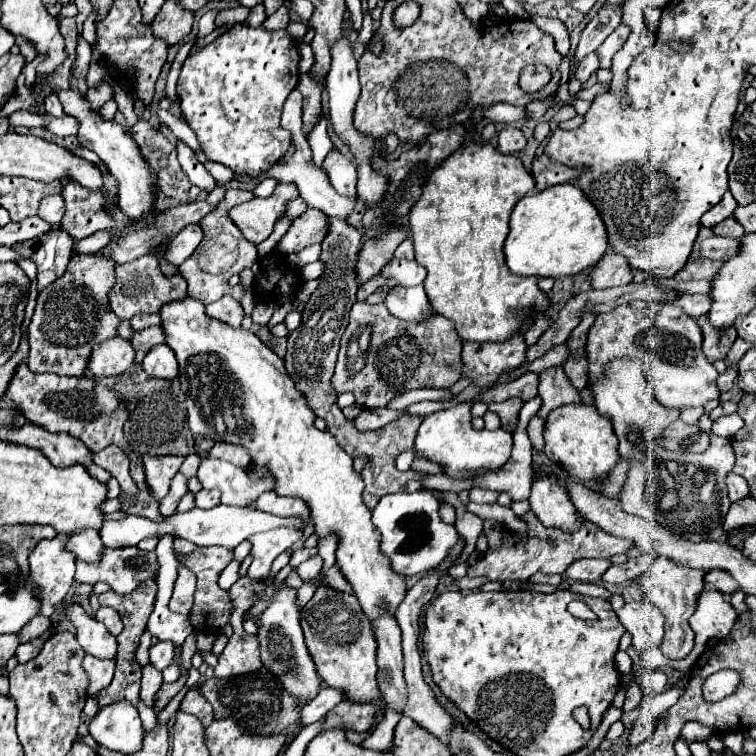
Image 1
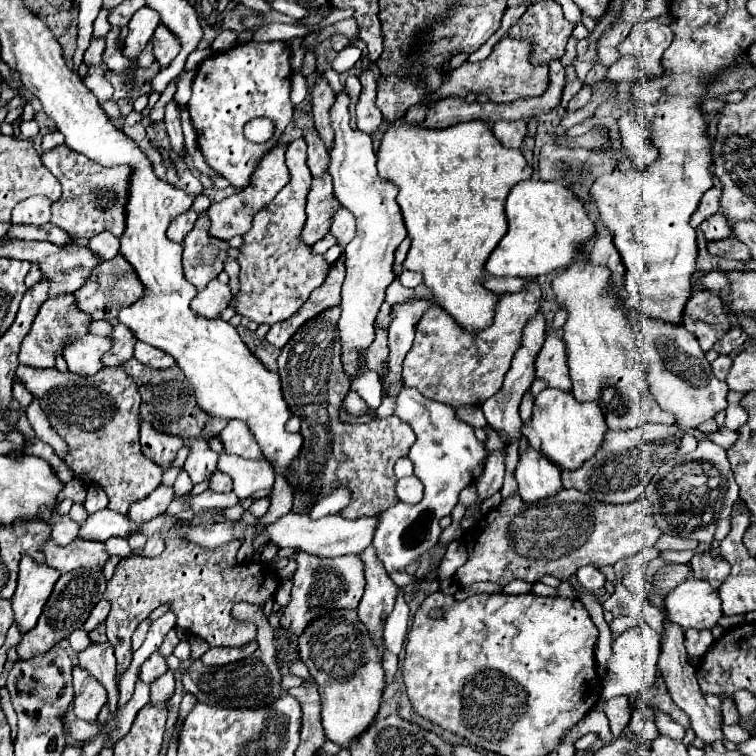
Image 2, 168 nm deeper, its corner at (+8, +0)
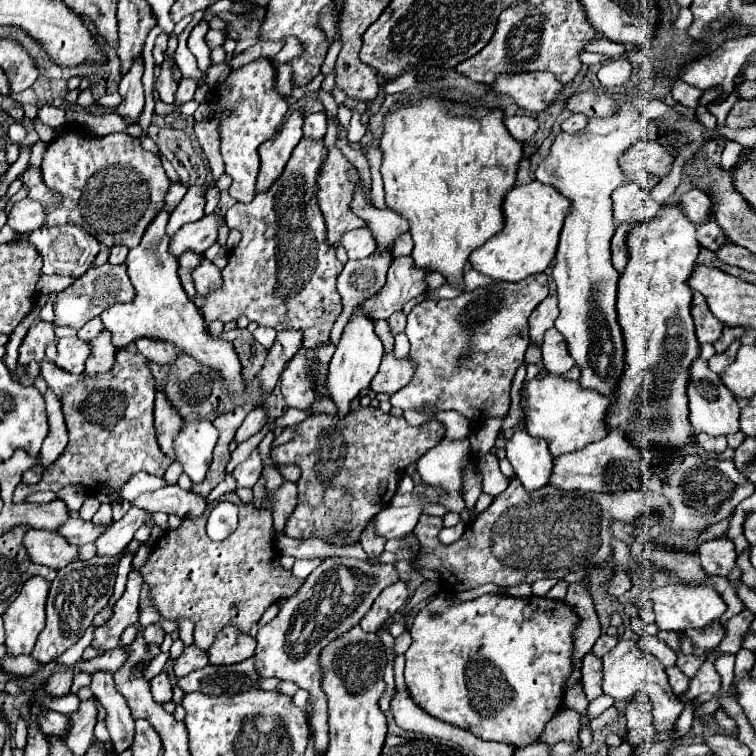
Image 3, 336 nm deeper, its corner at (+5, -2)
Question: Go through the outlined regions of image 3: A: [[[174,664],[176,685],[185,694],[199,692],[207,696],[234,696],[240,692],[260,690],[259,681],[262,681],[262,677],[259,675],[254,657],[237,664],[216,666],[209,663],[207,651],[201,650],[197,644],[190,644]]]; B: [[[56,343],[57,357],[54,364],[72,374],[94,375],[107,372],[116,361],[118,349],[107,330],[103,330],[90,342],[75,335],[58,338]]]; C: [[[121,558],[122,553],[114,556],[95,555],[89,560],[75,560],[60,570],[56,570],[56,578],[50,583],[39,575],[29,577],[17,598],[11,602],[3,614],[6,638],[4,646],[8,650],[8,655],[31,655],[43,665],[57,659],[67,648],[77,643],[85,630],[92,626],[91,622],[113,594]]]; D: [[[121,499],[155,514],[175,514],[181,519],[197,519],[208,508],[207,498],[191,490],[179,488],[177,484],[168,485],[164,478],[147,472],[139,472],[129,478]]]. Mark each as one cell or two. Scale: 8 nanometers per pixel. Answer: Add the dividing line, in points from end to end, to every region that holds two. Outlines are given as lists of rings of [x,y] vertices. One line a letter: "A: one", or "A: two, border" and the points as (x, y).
A: two, border (208, 663), (203, 667), (189, 671), (177, 679)
B: two, border (90, 342), (91, 350), (85, 360), (84, 372)
C: two, border (50, 583), (45, 601), (44, 626), (33, 644), (31, 654)
D: two, border (167, 485), (142, 493), (134, 502)

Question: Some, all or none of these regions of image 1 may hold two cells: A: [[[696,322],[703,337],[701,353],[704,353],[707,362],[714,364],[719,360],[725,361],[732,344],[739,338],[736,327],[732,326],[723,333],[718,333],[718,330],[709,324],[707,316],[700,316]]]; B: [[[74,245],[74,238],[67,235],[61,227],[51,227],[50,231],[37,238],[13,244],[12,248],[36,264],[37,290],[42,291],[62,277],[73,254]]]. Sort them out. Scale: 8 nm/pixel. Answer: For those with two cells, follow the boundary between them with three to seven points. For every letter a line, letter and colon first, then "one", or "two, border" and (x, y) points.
A: one
B: one

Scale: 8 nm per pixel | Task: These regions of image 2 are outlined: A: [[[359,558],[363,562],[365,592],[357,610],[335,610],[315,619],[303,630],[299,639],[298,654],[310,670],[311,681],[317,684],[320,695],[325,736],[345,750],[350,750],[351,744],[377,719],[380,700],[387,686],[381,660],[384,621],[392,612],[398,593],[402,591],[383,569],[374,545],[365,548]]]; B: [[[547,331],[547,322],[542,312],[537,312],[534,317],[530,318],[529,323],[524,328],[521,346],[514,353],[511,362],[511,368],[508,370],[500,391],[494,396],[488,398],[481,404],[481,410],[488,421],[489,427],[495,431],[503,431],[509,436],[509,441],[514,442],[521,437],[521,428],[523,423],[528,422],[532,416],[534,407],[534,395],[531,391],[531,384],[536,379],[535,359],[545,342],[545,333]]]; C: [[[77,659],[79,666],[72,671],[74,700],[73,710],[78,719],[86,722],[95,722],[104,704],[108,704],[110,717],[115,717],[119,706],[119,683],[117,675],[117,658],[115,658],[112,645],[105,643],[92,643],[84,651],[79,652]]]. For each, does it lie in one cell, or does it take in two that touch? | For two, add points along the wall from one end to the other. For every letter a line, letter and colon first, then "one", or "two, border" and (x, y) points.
A: two, border (357, 610), (357, 619), (366, 628), (374, 645), (381, 654)
B: two, border (530, 389), (522, 395), (519, 401), (518, 414), (523, 422)
C: two, border (79, 666), (85, 669), (103, 687), (106, 692), (106, 703)

